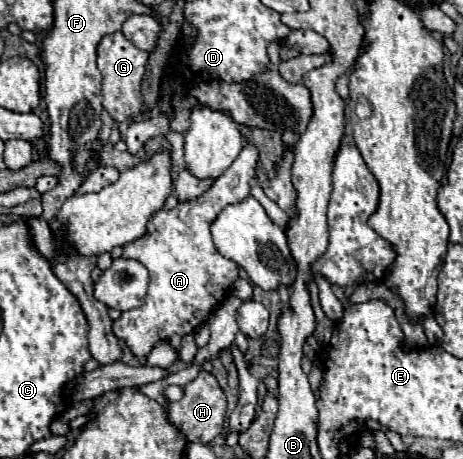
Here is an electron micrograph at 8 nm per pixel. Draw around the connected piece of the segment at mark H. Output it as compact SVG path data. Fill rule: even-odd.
M200 371L194 381L184 385L184 397L180 401L168 401L166 405L166 417L172 425L176 425L188 441L200 441L200 443L210 443L224 425L224 415L226 415L226 395L220 389L218 381L214 379L212 373Z

